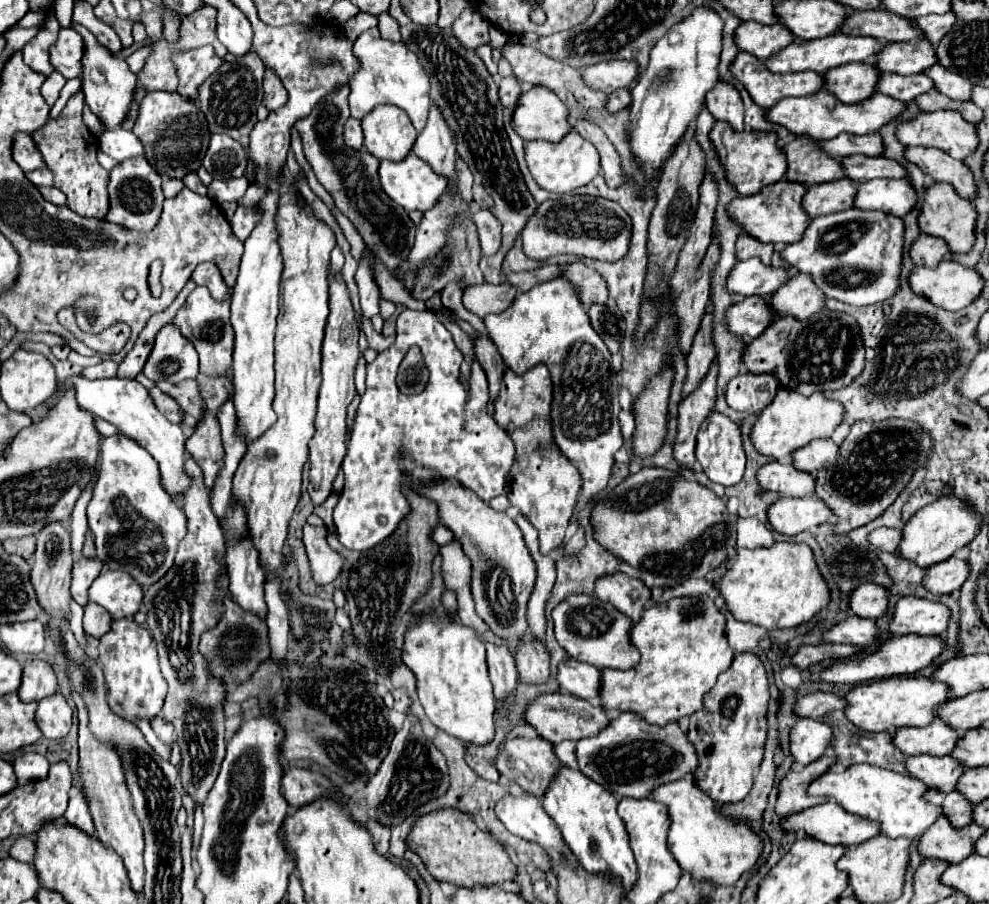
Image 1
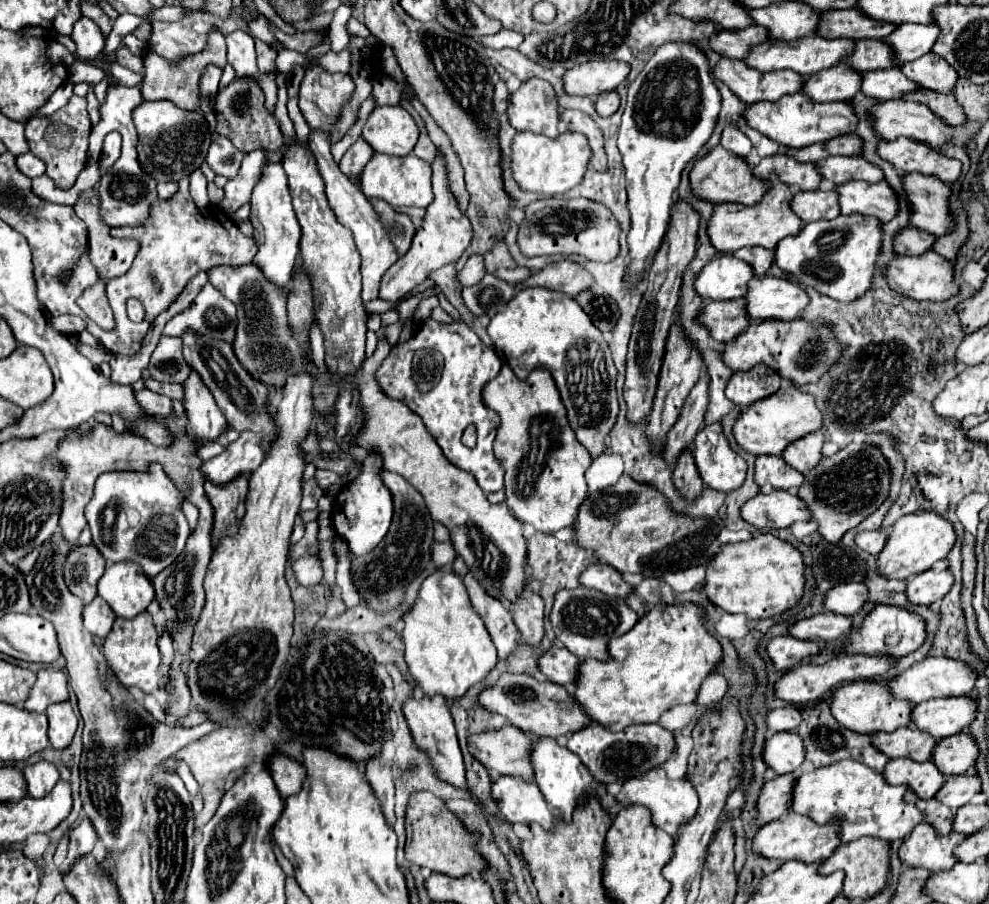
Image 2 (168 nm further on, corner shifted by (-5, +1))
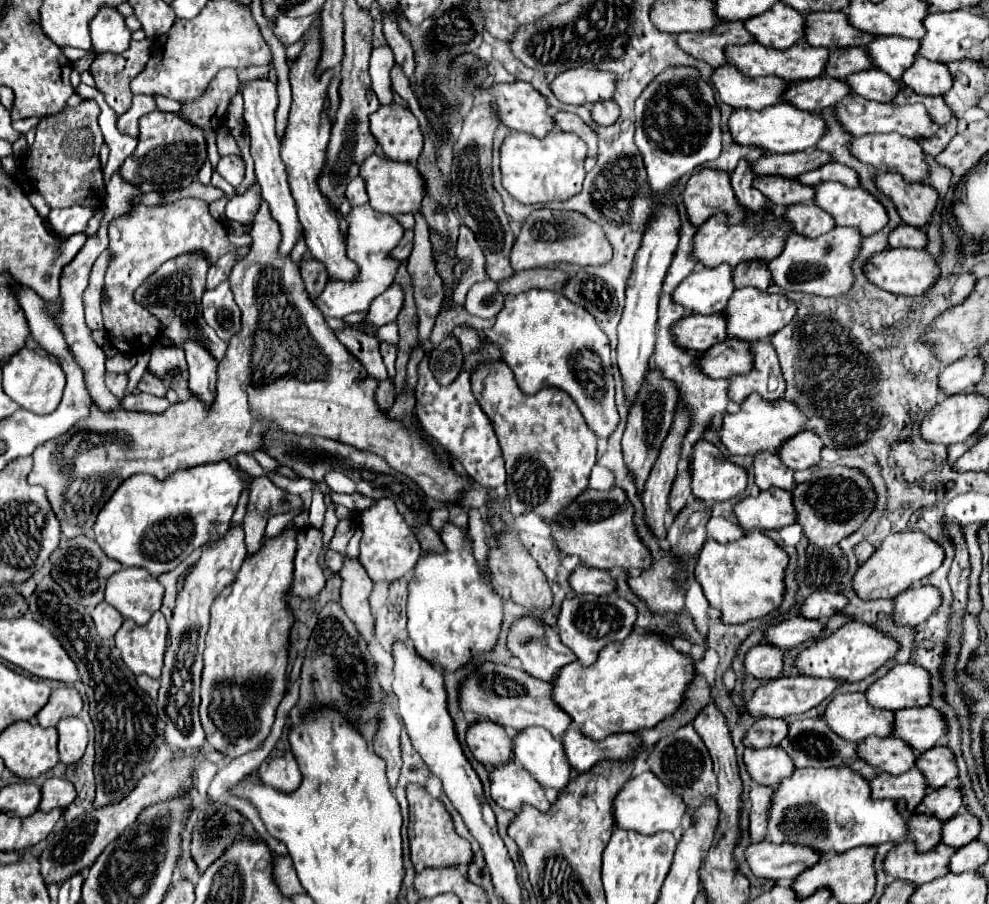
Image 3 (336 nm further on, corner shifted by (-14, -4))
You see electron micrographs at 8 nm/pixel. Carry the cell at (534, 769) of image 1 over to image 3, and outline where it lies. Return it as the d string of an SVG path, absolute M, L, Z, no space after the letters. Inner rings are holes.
M477 722L467 730L467 746L473 756L493 770L497 764L507 764L513 760L513 738L505 732L503 726L493 722Z

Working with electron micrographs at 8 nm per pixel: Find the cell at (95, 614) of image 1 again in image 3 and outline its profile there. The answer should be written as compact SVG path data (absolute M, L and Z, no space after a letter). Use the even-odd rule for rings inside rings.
M101 602L95 608L91 608L89 614L91 614L91 618L93 618L95 626L97 626L97 634L101 638L113 638L115 632L123 624L123 616L107 602Z

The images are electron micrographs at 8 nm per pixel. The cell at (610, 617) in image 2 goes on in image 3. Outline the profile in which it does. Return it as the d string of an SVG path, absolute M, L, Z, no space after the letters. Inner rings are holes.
M615 592L605 596L581 594L581 596L571 596L563 600L561 614L557 620L557 630L559 630L561 642L575 652L577 660L583 666L591 666L597 662L599 650L603 646L611 642L623 642L633 632L635 620L637 620L637 608Z

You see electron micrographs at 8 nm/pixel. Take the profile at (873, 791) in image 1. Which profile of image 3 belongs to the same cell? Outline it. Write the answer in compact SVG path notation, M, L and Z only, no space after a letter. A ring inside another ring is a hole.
M801 768L791 778L781 780L775 790L775 802L769 812L767 838L775 844L795 842L807 844L821 854L841 854L855 846L879 846L885 842L907 840L909 826L897 812L897 800L873 800L869 782L851 768Z

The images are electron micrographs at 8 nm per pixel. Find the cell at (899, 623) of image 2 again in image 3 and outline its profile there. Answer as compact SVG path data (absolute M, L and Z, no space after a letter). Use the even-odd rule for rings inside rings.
M853 620L841 626L835 634L817 640L811 648L803 650L795 662L797 670L807 676L817 678L843 678L845 682L857 682L871 674L875 674L887 660L895 658L899 652L899 642L887 636L883 630L875 628L875 624L867 624L863 620Z

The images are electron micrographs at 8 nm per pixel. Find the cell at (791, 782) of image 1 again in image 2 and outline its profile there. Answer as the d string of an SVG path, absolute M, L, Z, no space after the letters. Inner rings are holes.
M780 775L772 781L766 781L760 789L760 797L756 799L756 823L766 825L784 817L790 809L794 775Z

